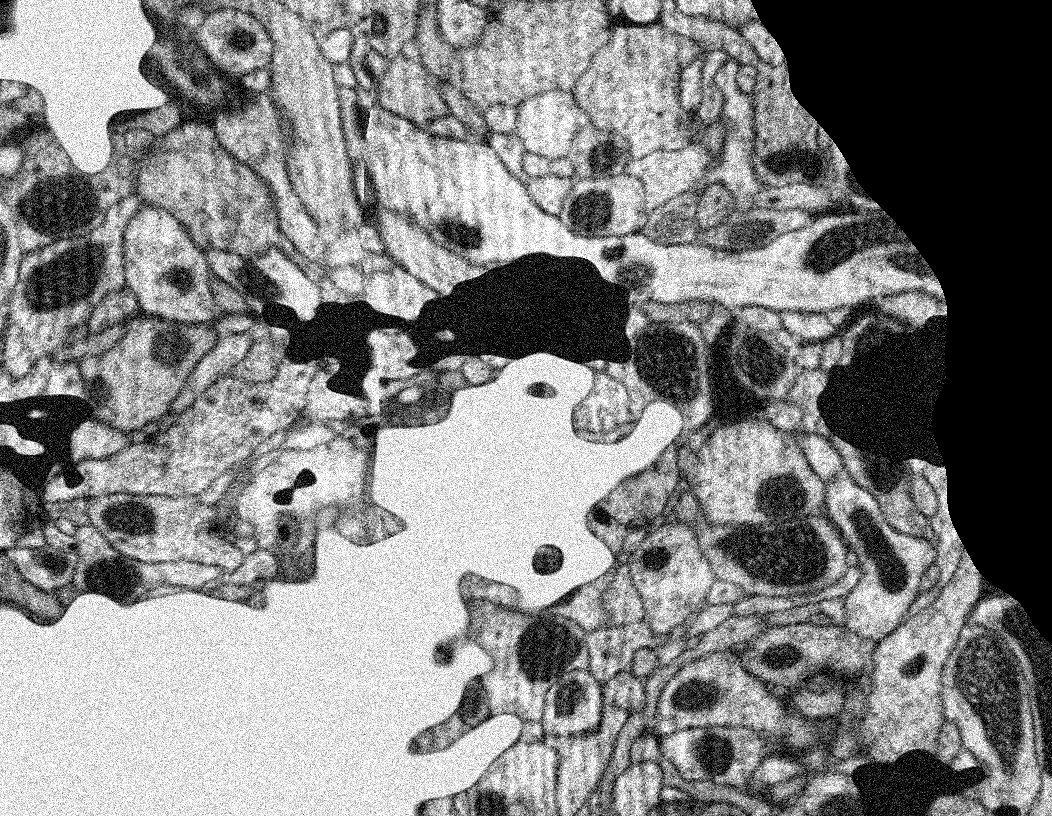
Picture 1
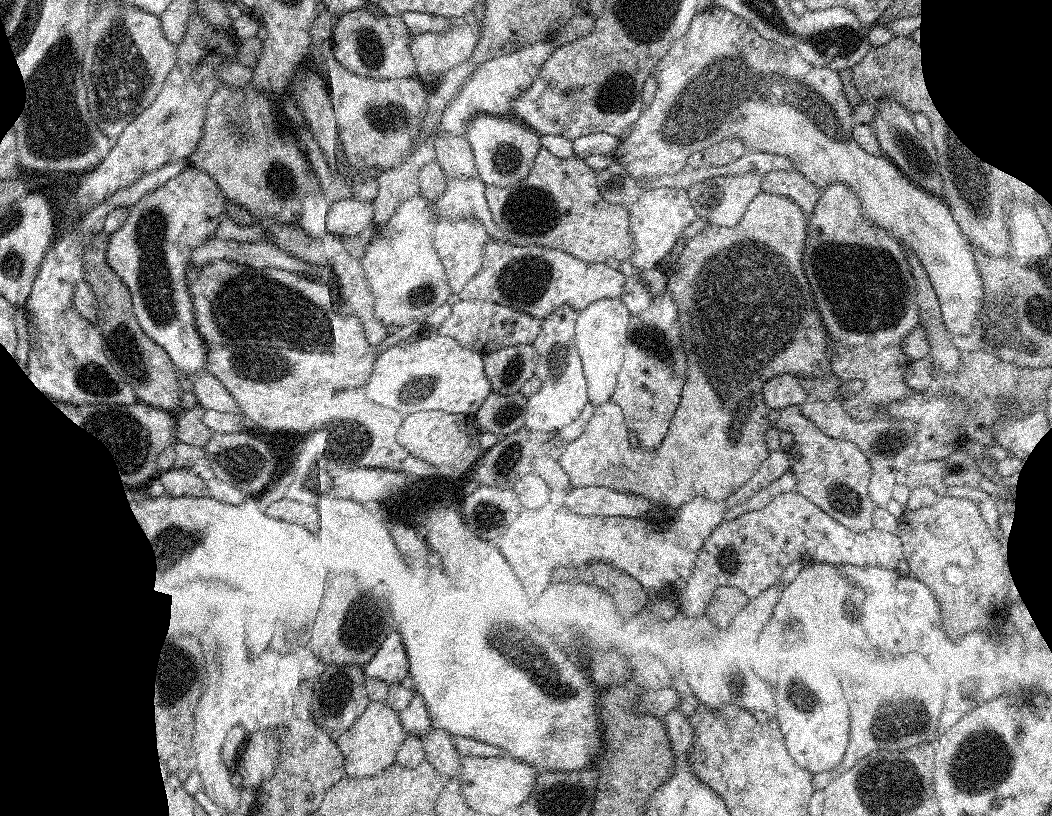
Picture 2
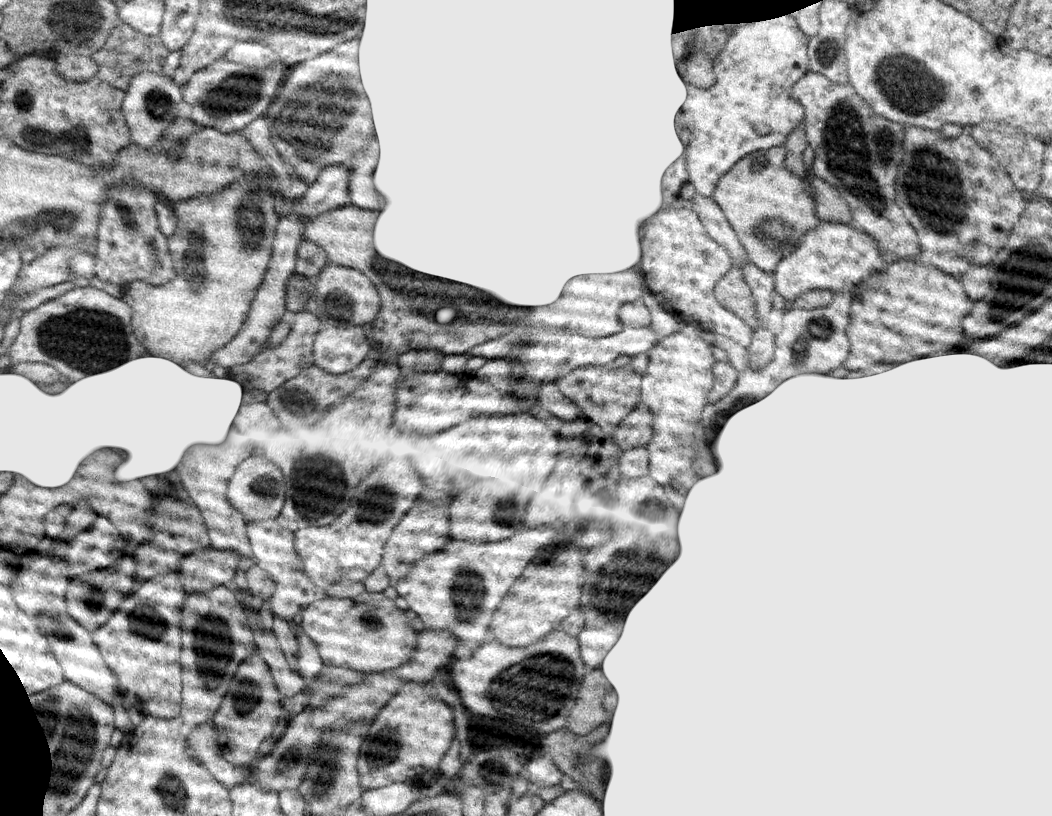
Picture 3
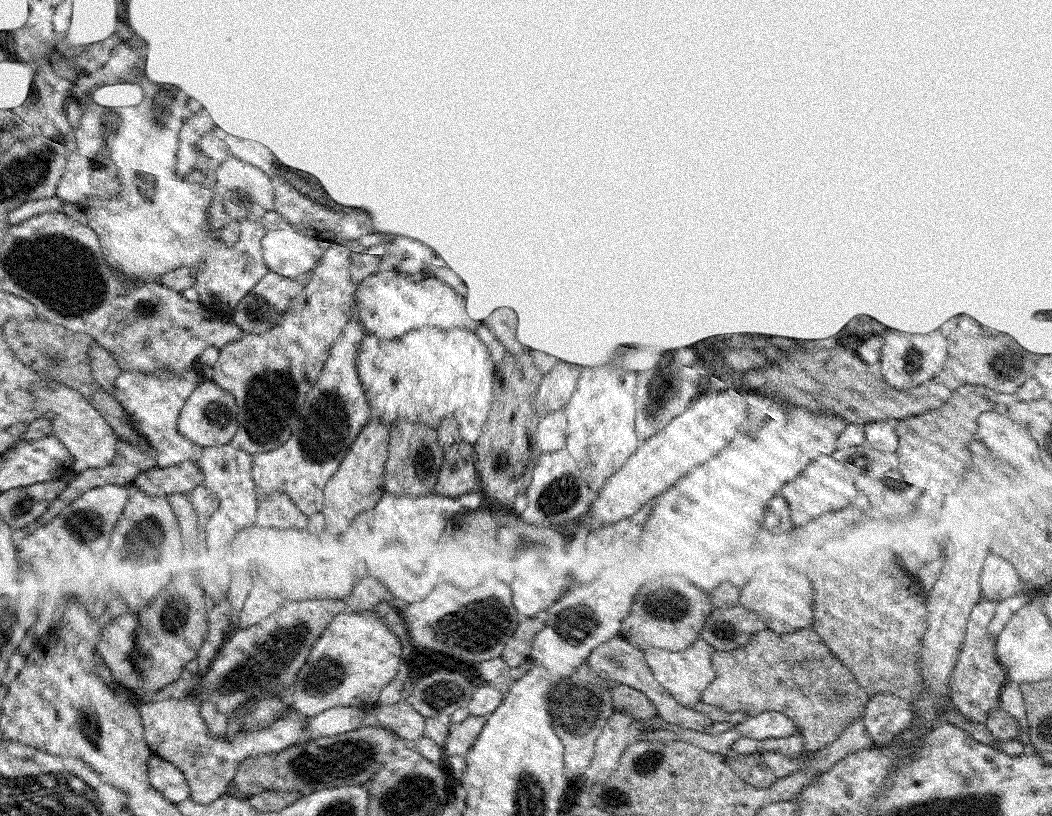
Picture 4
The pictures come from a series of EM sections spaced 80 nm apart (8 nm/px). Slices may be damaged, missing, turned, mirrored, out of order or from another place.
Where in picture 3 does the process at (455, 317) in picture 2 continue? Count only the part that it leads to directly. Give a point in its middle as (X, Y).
(423, 532)

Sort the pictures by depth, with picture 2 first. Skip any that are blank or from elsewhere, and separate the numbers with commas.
2, 1, 4, 3

